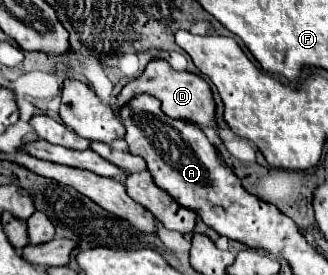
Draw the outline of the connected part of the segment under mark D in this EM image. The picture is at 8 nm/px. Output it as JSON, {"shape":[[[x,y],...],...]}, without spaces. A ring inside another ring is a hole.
{"shape":[[[161,58],[151,60],[139,78],[127,82],[121,94],[117,96],[115,110],[119,110],[123,104],[127,104],[137,94],[155,96],[161,102],[161,110],[171,118],[191,120],[203,128],[215,128],[215,102],[213,102],[209,84],[197,74],[191,74],[187,70],[175,70],[167,60],[161,60]]]}

